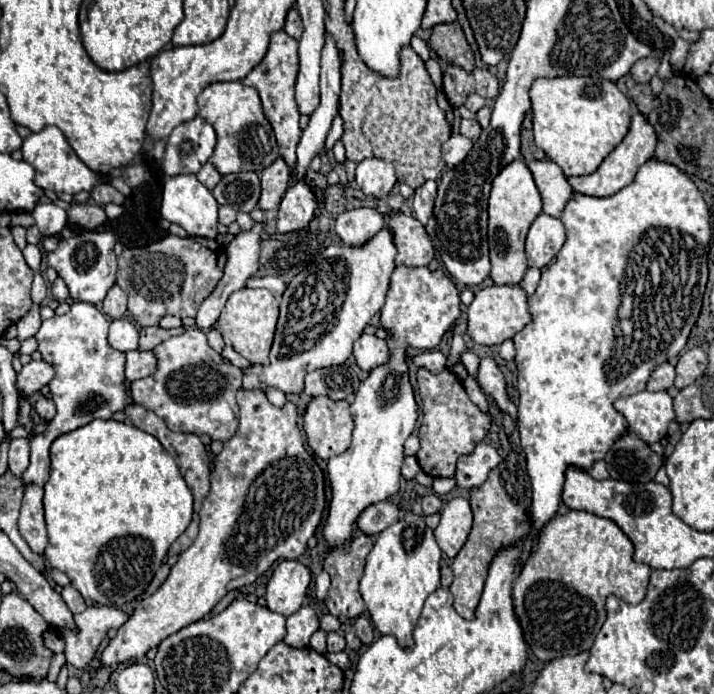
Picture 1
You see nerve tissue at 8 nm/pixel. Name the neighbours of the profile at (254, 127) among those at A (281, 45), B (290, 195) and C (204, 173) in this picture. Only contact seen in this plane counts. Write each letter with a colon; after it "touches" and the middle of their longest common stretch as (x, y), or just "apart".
A: touches (264, 114)
B: apart
C: touches (215, 168)

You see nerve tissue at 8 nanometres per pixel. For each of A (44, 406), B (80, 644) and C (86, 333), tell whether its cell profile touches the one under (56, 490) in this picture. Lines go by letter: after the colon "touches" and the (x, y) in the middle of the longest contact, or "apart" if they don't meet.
A: apart
B: touches (106, 605)
C: touches (63, 434)

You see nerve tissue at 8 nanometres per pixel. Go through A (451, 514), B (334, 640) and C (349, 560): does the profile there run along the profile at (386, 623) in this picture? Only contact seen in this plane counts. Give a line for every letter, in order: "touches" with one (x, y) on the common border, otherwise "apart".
A: touches (437, 542)
B: apart
C: touches (362, 576)

